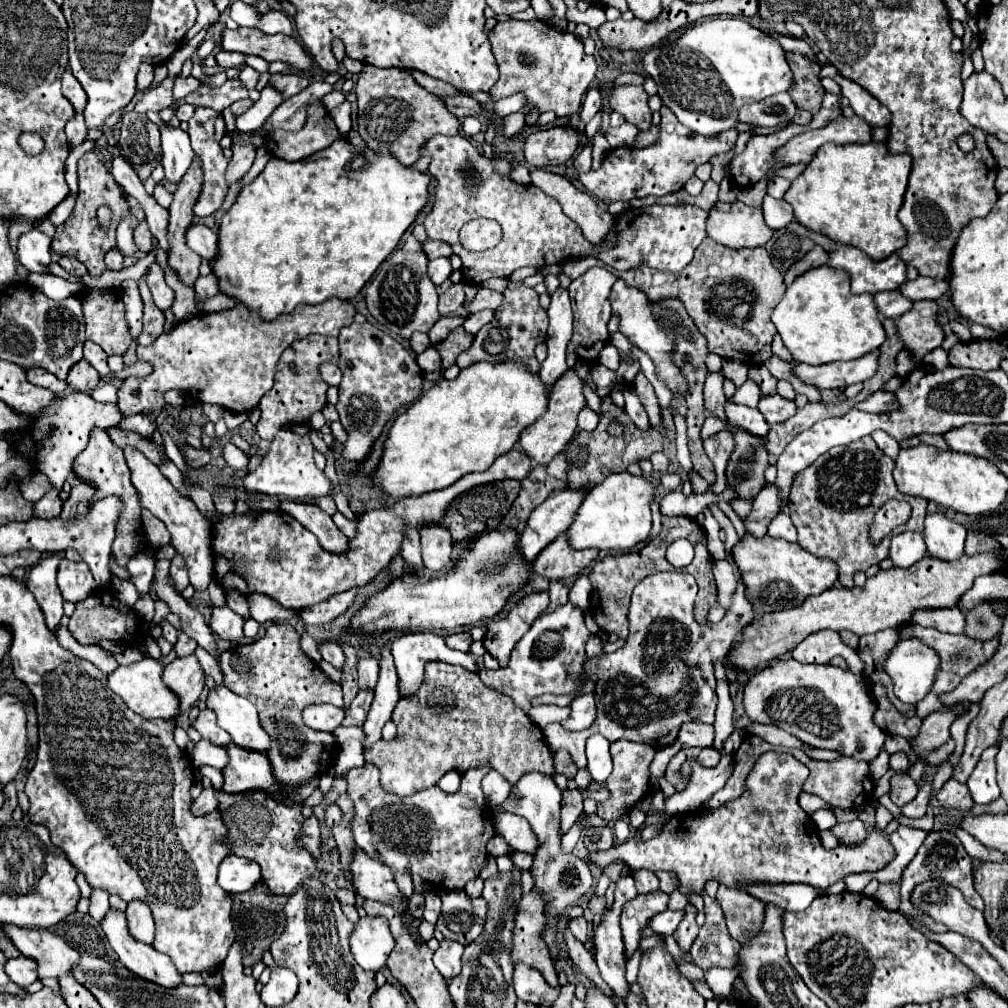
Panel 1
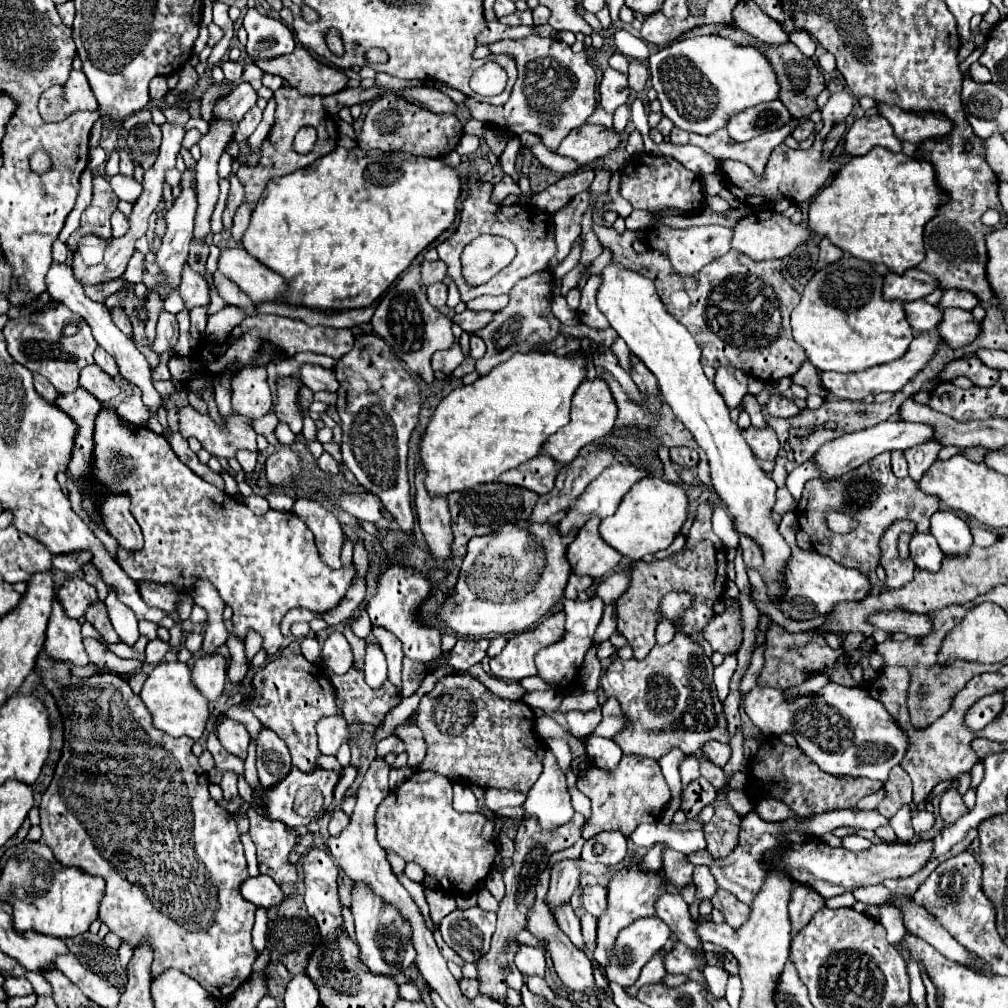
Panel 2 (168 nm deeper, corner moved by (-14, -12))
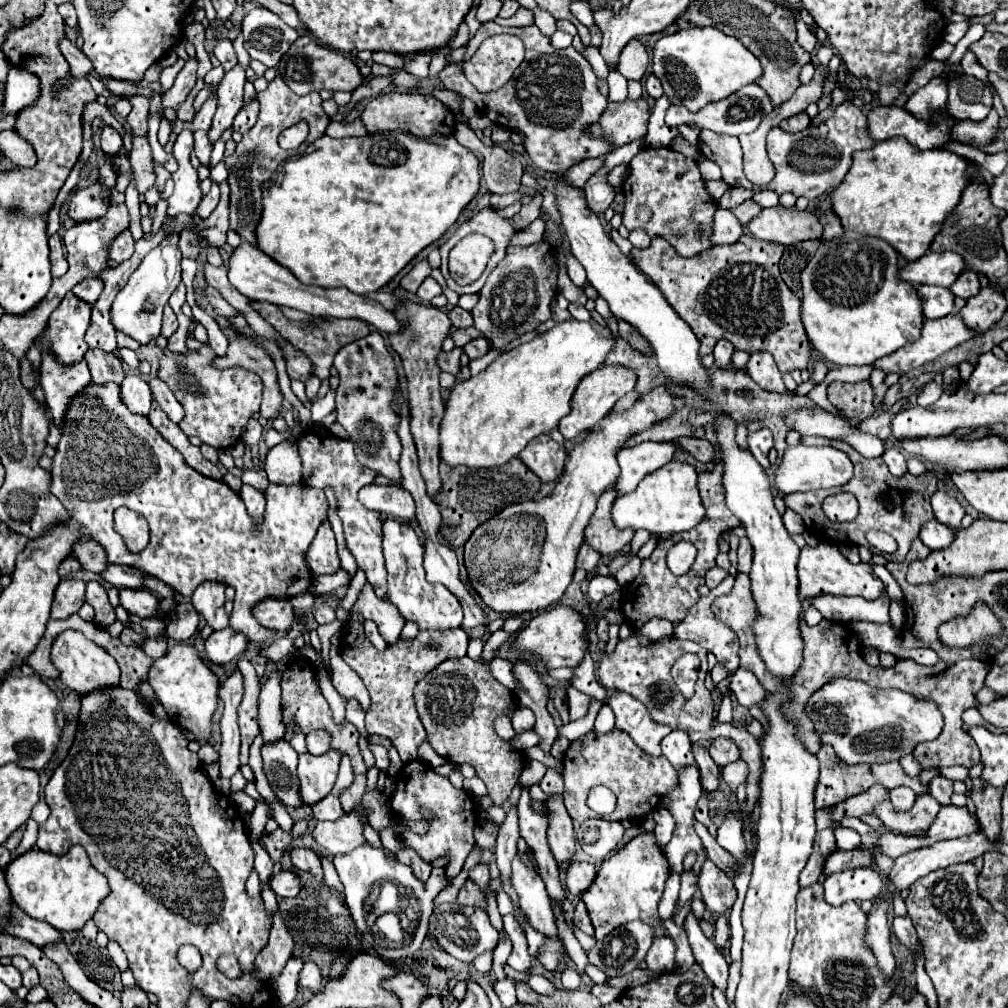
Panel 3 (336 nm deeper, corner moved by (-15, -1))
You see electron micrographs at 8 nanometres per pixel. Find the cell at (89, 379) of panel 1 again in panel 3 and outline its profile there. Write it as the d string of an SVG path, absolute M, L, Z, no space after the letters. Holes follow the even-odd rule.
M90 348L84 354L84 360L92 372L92 382L96 384L108 384L108 382L116 382L120 384L124 380L124 368L122 368L122 360L120 356L116 356L116 352L100 352Z

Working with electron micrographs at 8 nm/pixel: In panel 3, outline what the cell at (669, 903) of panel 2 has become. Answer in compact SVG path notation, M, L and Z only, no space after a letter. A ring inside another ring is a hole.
M690 910L686 920L684 920L684 930L692 948L692 954L696 962L702 966L706 976L718 986L720 990L726 990L726 980L728 980L728 962L724 960L722 952L716 948L716 944L704 936L700 928L700 920L694 916Z

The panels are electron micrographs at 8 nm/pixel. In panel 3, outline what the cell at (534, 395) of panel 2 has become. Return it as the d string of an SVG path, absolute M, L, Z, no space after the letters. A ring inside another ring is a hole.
M558 322L552 330L536 336L528 344L520 344L510 352L502 352L484 372L472 376L450 390L446 412L440 422L440 460L450 468L496 468L518 456L530 440L540 434L552 432L560 418L570 412L570 398L578 382L602 366L606 354L614 346L610 328L602 328L598 322Z

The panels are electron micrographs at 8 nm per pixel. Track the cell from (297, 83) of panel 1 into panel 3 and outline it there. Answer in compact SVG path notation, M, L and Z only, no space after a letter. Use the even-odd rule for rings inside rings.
M276 76L264 92L258 92L258 100L260 100L260 116L258 116L256 124L242 136L242 140L236 146L236 152L230 158L226 158L228 184L230 184L230 190L232 190L230 192L230 228L236 230L250 244L256 244L254 228L256 228L256 224L260 220L260 212L262 212L260 194L256 194L256 190L262 186L262 182L270 180L274 168L278 168L286 158L290 158L292 154L302 154L302 150L308 144L312 144L314 140L324 136L326 126L330 124L330 118L326 116L326 112L322 108L320 94L310 92L306 96L296 96L288 88L288 84L282 80L282 76ZM298 120L306 120L310 124L310 134L308 134L304 146L298 148L296 152L282 150L278 146L280 132L294 126Z

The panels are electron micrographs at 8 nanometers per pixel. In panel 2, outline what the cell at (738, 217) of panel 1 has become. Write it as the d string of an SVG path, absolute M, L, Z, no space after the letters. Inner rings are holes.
M757 211L751 213L747 219L739 221L733 229L733 241L731 247L735 251L741 251L745 255L749 255L755 261L763 261L763 259L783 259L789 253L793 253L799 245L807 243L811 239L811 231L803 225L795 225L791 223L791 219L783 217L781 213L775 211Z

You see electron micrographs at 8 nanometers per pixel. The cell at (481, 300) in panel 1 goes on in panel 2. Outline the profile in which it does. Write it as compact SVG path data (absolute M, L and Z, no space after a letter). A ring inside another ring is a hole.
M463 311L453 317L453 323L457 323L465 333L477 333L481 327L487 325L487 321L491 321L489 311Z

